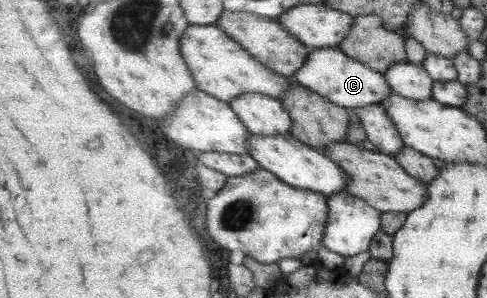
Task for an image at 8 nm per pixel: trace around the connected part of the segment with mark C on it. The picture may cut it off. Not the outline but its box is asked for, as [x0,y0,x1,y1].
[294,47,393,110]

